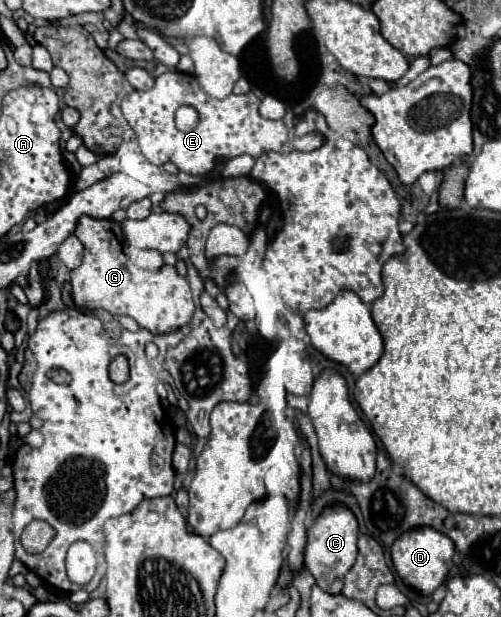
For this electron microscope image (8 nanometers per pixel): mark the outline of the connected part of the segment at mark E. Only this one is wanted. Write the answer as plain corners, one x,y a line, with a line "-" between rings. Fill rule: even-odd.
169,71
159,75
149,91
133,91
127,95
121,103
121,111
137,133
141,153
149,163
165,165
171,161
189,175
211,173
217,167
217,159
233,159
245,153
257,159
269,151
313,151
323,145
323,135
319,133
309,133
291,141
283,121
271,121
259,115
259,103
261,99
253,91
229,95
223,101
211,99
193,75

